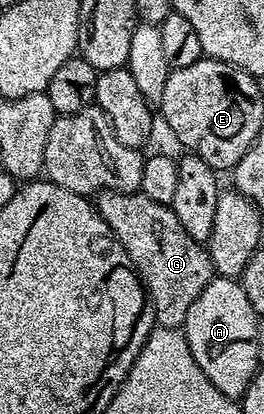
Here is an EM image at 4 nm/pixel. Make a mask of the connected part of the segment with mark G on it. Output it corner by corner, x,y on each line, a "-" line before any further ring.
140,191
98,193
97,207
101,218
121,242
125,254
129,254
139,281
147,289
155,324
161,328
182,329
189,306
193,306
197,294
201,294
215,276
206,247
185,234
171,207
153,201

